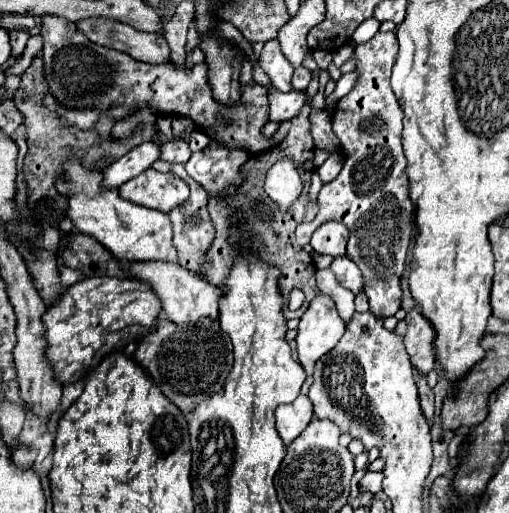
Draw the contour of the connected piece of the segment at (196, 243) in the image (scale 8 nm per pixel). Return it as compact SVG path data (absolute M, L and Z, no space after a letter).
M171 165L171 171L175 175L179 175L191 189L191 195L189 199L185 201L185 205L179 205L177 209L173 209L173 213L169 213L171 217L171 223L173 223L173 245L177 249L177 263L189 271L193 271L195 275L203 277L203 263L205 263L205 255L215 239L215 225L209 217L209 211L207 211L207 201L209 201L209 195L205 189L201 189L201 185L197 185L195 179L191 179L187 173L185 173L185 167L183 165Z

